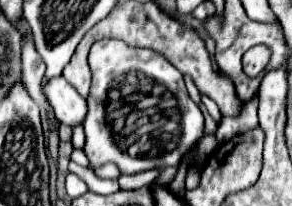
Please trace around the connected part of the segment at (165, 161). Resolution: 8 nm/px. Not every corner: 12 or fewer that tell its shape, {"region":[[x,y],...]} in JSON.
{"region":[[91,47],[91,167],[177,167],[203,137],[151,49]]}

